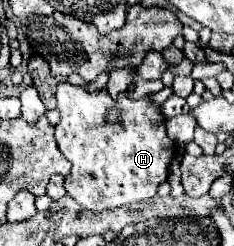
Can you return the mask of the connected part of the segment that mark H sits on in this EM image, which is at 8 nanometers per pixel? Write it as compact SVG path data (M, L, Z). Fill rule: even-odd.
M66 82L58 84L56 100L60 110L56 144L72 162L70 174L64 178L64 188L82 208L102 212L156 194L156 188L168 176L168 164L174 156L174 142L166 134L166 120L160 106L150 104L148 96L132 100L126 92L120 92L118 98L112 98L106 90L88 94L86 88ZM112 108L122 112L122 120L116 124L106 120Z

